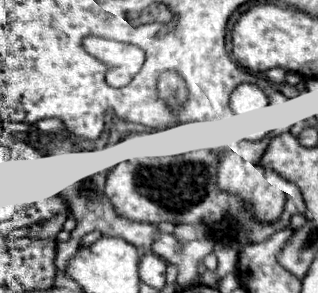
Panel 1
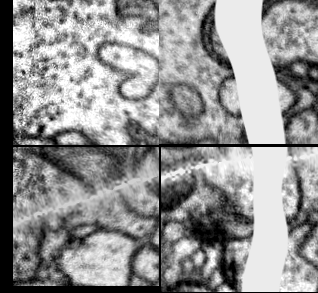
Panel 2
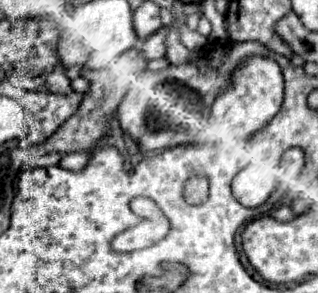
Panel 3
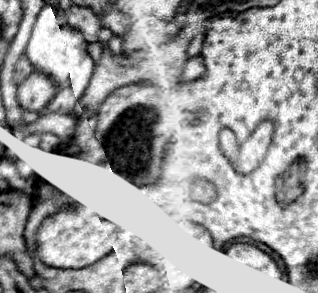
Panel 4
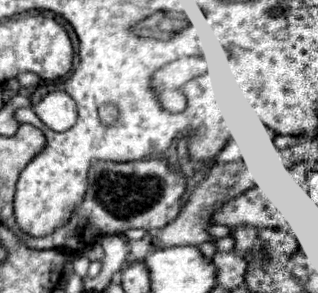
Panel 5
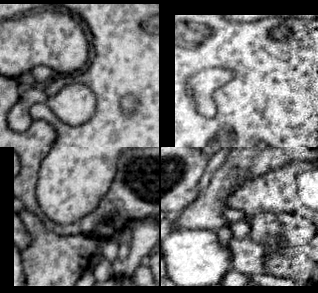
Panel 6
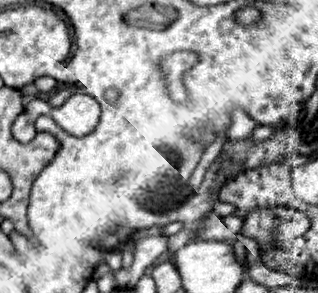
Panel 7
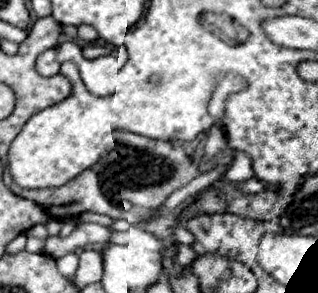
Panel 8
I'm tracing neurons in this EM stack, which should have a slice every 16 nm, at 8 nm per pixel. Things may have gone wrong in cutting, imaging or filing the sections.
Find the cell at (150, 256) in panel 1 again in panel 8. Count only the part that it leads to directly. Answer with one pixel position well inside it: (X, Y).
(90, 271)

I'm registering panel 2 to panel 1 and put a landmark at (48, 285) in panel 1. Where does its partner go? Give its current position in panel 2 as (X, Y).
(32, 276)

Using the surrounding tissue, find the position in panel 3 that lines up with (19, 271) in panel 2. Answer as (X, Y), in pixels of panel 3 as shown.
(40, 31)

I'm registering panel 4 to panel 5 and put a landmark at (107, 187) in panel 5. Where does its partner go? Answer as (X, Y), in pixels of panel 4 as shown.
(131, 159)

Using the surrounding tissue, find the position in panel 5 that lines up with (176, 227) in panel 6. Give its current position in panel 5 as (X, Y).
(158, 244)

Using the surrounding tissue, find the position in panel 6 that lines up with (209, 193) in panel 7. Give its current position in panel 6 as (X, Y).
(216, 200)

